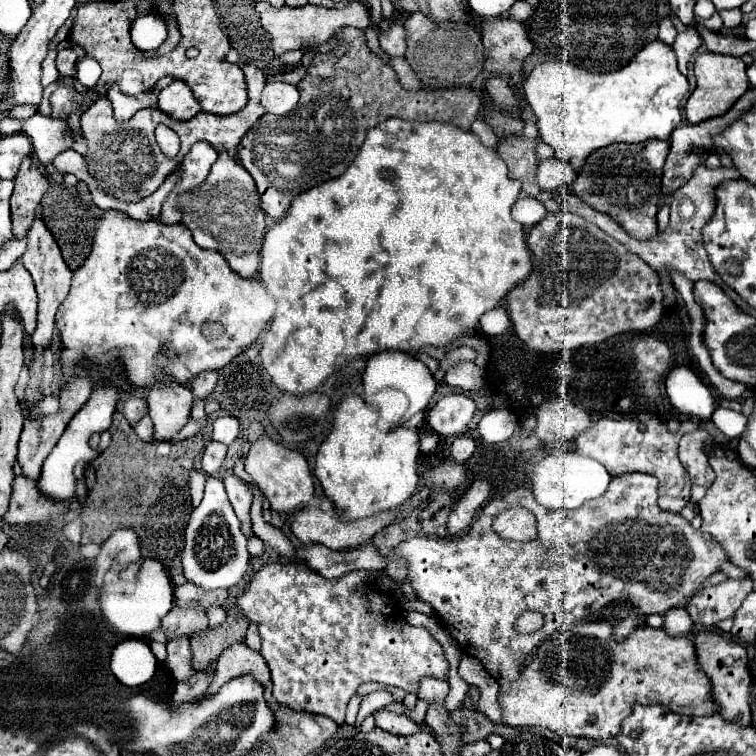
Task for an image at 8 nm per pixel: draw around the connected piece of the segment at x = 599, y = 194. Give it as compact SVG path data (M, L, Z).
M667 141L645 143L611 143L593 151L579 171L573 191L593 209L607 213L625 231L635 237L651 237L659 231L657 213L661 203L661 173L669 155Z

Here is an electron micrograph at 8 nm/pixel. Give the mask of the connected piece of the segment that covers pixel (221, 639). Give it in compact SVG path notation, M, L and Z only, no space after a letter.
M235 607L227 609L227 619L217 629L203 629L191 637L191 657L193 669L207 669L209 663L217 661L221 649L241 643L245 639L245 631L249 627L249 619L245 619Z

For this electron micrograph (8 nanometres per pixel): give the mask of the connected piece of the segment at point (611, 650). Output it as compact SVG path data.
M613 605L609 609L609 615L603 617L603 619L595 619L595 621L583 621L583 623L577 623L577 627L573 627L571 631L561 631L557 635L553 635L551 639L545 639L541 643L541 647L537 647L537 653L533 657L533 661L529 665L525 665L519 673L519 679L505 691L497 697L499 701L499 707L501 707L501 715L503 715L503 723L505 725L523 725L523 727L545 727L545 729L551 729L559 735L567 735L567 737L591 737L591 739L611 739L615 737L619 731L621 731L621 721L633 711L635 705L661 705L661 707L667 707L671 709L673 713L681 713L681 715L713 715L717 709L711 701L711 685L709 685L709 679L705 677L705 673L699 669L697 661L695 661L695 649L693 649L693 641L689 637L669 637L663 629L655 629L655 627L649 627L647 623L641 623L633 629L633 633L629 633L627 637L623 637L621 641L615 639L615 625L617 625L617 617L613 615L617 611L617 607Z

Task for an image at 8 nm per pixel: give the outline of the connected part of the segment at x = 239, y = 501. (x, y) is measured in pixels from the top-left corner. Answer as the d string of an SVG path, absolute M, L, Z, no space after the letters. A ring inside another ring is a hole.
M227 469L225 475L223 475L223 485L227 489L227 495L229 495L229 501L241 521L241 529L245 533L245 537L251 535L251 519L249 519L249 507L251 507L251 497L253 497L253 491L251 487L239 479L235 475L233 469Z

